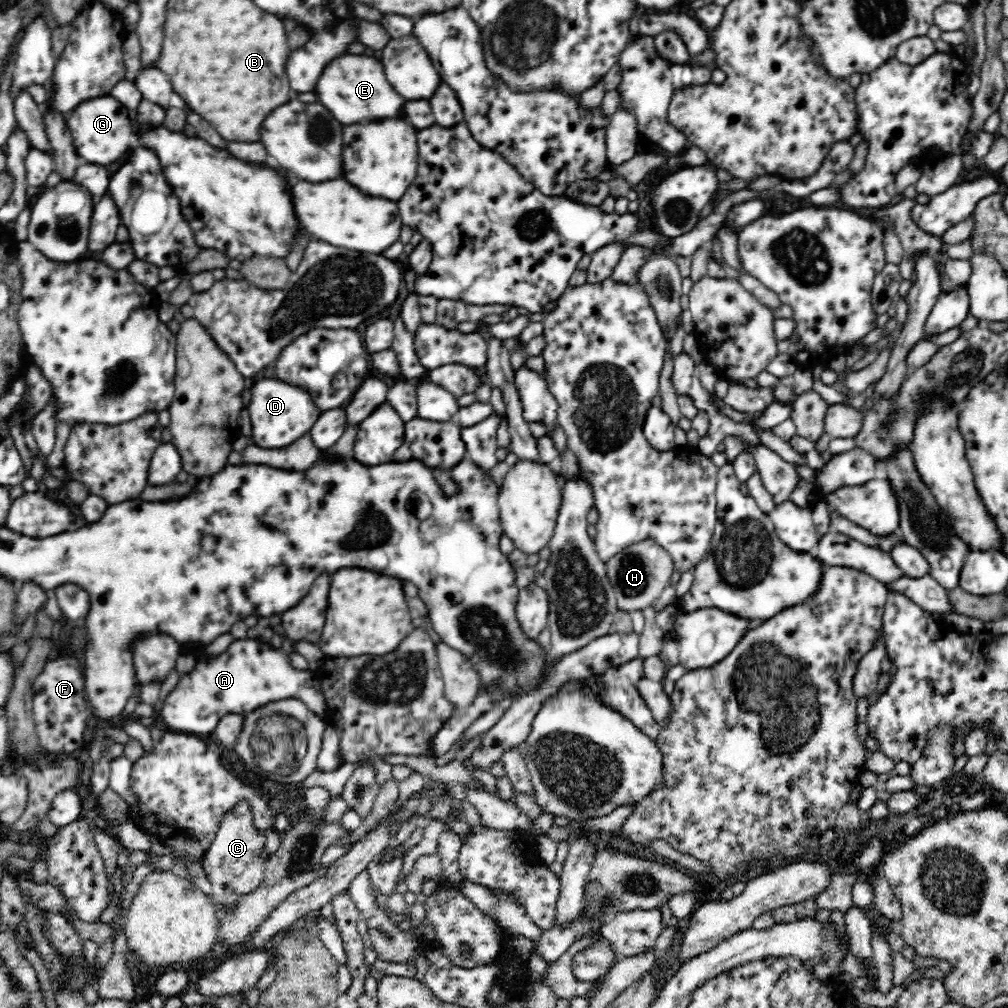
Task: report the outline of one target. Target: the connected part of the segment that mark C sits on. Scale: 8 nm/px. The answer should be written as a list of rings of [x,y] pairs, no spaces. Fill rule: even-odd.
[[[246,799],[238,802],[232,810],[228,810],[228,813],[224,815],[203,864],[205,876],[212,883],[210,895],[213,902],[230,906],[242,894],[256,890],[258,884],[264,880],[266,856],[268,856],[268,851],[265,849],[265,831],[256,828],[250,801]]]

